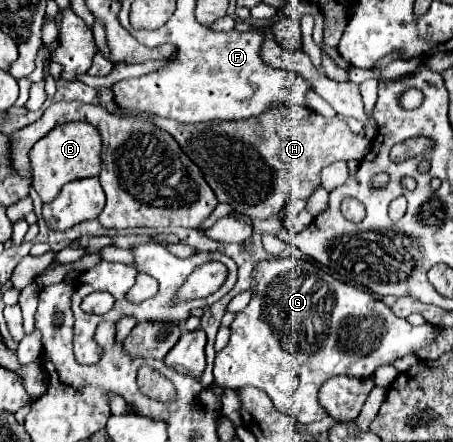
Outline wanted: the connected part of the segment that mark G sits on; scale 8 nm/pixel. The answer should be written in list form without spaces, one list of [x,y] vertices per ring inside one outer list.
[[[260,261],[252,273],[252,291],[252,301],[230,325],[232,335],[228,345],[216,353],[214,383],[224,389],[240,389],[246,385],[262,389],[280,413],[286,413],[304,425],[326,417],[326,411],[316,401],[318,389],[326,379],[336,375],[370,377],[376,367],[414,353],[428,345],[432,337],[428,323],[414,327],[406,319],[398,319],[374,295],[346,285],[324,271],[314,271],[306,261]]]

